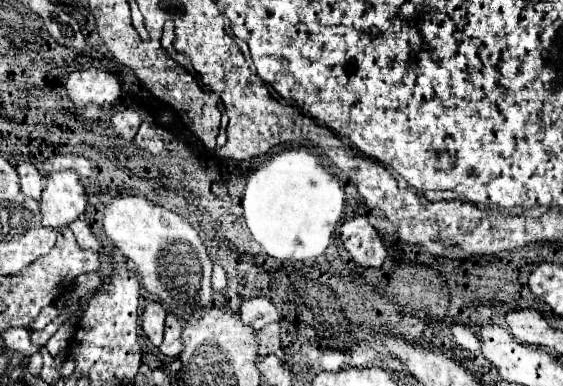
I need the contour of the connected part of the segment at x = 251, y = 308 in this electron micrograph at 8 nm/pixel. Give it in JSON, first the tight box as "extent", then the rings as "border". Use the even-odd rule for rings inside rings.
{"extent":[240,297,280,331],"border":[[[256,297],[256,299],[250,299],[246,301],[242,307],[240,307],[240,319],[250,325],[252,329],[260,331],[264,325],[268,323],[274,323],[280,319],[276,307],[264,299],[264,297]]]}

